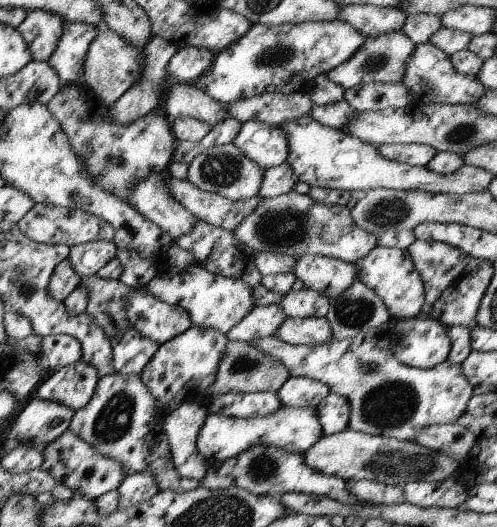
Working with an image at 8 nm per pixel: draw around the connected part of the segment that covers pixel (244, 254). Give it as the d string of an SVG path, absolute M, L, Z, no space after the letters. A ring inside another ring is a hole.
M197 220L193 224L193 228L185 236L179 236L173 242L179 248L191 252L191 256L193 256L191 265L204 268L211 274L239 279L247 284L251 288L251 298L253 298L254 305L277 305L279 300L281 300L282 296L271 292L271 290L265 290L261 286L260 278L262 276L254 264L254 252L251 248L247 248L245 243L237 240L231 231L207 224L207 222L203 222L202 220Z

